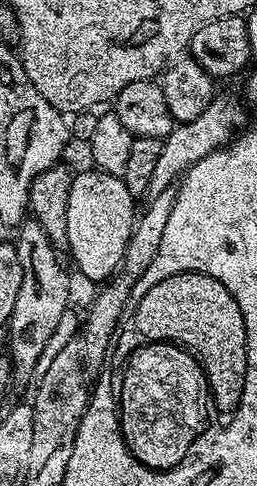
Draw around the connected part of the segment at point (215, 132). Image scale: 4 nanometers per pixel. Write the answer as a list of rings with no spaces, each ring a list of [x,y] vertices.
[[[215,97],[203,114],[191,122],[179,122],[174,131],[162,139],[160,157],[156,159],[156,168],[152,171],[149,193],[164,192],[164,188],[175,185],[190,167],[195,166],[204,156],[213,150],[220,150],[235,137],[234,125],[238,122],[238,106],[230,98]]]

